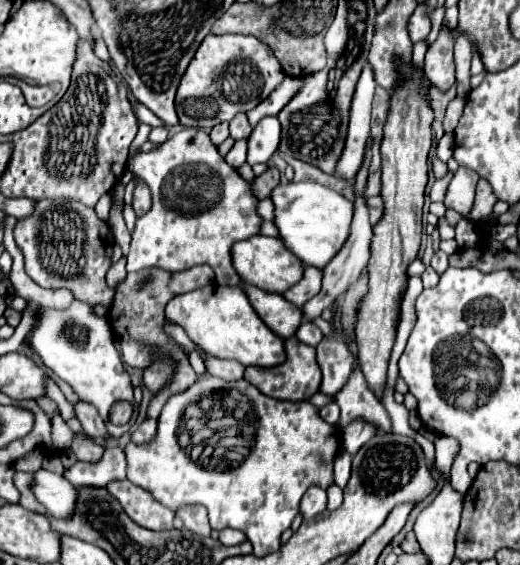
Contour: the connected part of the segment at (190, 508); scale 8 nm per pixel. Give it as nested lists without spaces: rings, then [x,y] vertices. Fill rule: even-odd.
[[[185,505],[185,509],[177,509],[175,515],[185,523],[185,527],[187,527],[191,533],[209,537],[211,527],[209,527],[207,513],[205,513],[205,509],[201,509],[201,505]]]

